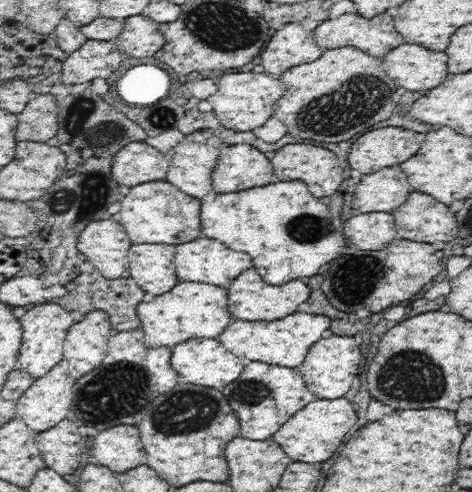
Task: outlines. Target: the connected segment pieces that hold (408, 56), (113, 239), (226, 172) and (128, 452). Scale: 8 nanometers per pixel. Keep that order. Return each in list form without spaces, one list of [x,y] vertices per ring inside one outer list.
[[[404,42],[381,59],[382,68],[407,91],[430,91],[440,86],[446,76],[448,56],[444,52],[432,52],[423,46],[414,46]]]
[[[111,218],[90,222],[78,238],[78,250],[84,254],[84,259],[90,260],[102,276],[112,280],[120,278],[127,270],[126,256],[131,246],[124,227]]]
[[[248,143],[224,146],[212,171],[212,188],[217,194],[230,194],[276,181],[271,160]]]
[[[118,425],[98,431],[90,438],[87,455],[96,464],[117,474],[146,465],[146,451],[137,425]]]

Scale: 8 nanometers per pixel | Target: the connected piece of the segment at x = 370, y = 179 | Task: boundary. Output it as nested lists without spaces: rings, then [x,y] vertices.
[[[399,165],[381,168],[378,172],[364,175],[351,191],[352,208],[360,210],[362,214],[391,213],[406,202],[410,192],[414,192]]]

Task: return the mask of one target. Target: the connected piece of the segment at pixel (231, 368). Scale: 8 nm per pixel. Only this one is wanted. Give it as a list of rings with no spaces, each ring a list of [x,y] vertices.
[[[192,338],[181,342],[178,346],[174,346],[172,354],[172,368],[184,382],[221,390],[224,390],[230,382],[236,381],[248,363],[248,359],[234,356],[233,352],[226,350],[218,340],[212,338]]]

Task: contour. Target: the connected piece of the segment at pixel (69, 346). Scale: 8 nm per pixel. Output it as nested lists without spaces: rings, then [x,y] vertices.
[[[106,311],[86,313],[81,322],[68,329],[63,359],[70,363],[70,372],[76,378],[88,374],[105,359],[110,332],[112,326]]]

